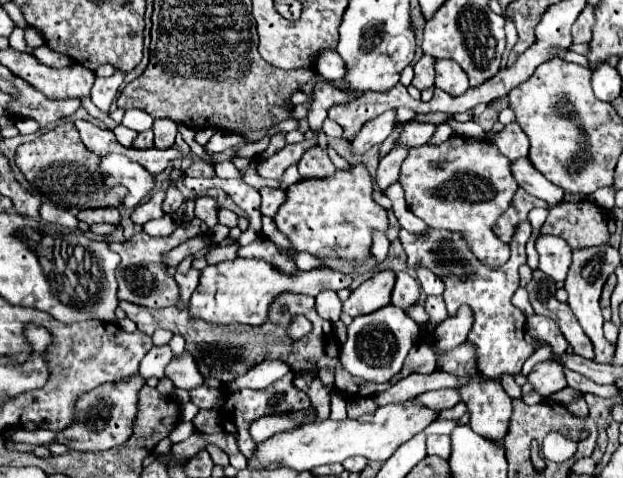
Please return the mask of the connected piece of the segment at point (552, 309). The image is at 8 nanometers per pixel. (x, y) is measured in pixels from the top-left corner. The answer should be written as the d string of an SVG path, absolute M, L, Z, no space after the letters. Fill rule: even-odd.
M536 270L534 278L526 286L526 290L530 294L530 302L534 306L534 312L552 318L558 324L558 328L562 330L562 334L566 336L566 340L574 348L574 354L578 354L582 358L588 358L588 360L594 360L592 342L584 334L584 330L580 328L580 324L578 324L576 316L572 314L570 306L562 304L554 298L556 282L550 276L546 276L544 272Z

